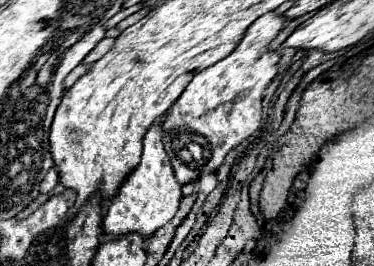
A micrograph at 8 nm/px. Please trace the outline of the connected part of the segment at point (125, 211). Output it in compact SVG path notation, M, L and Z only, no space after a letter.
M155 122L143 138L143 156L141 162L125 176L121 188L109 202L109 208L103 216L103 230L111 236L121 236L127 232L139 232L143 236L153 234L165 222L169 222L181 200L181 184L173 176L169 156L163 148L163 122Z

